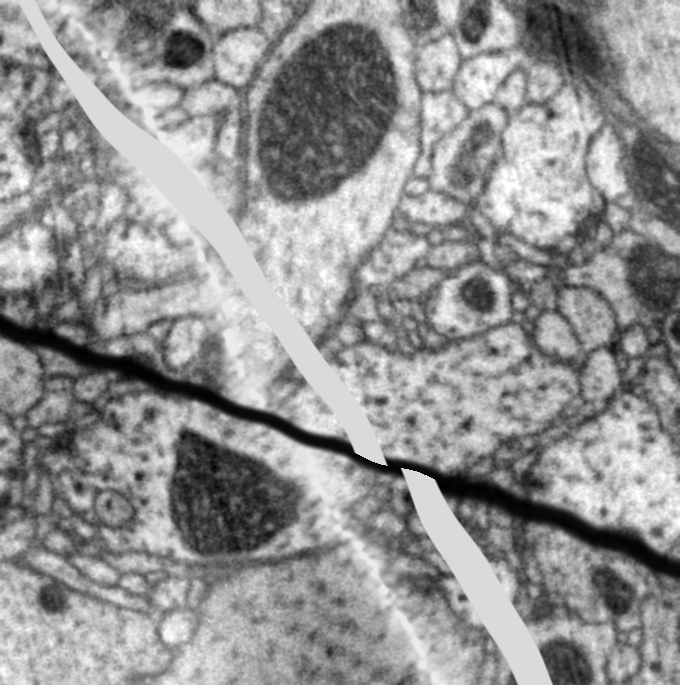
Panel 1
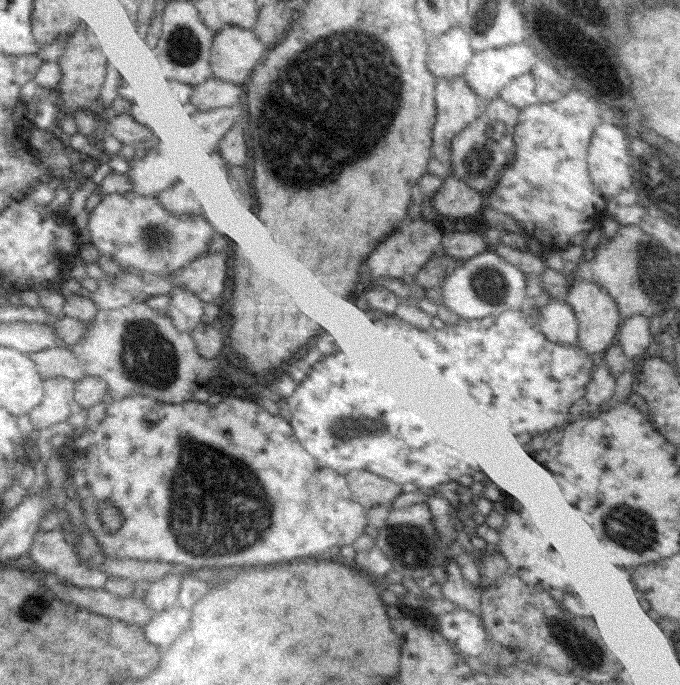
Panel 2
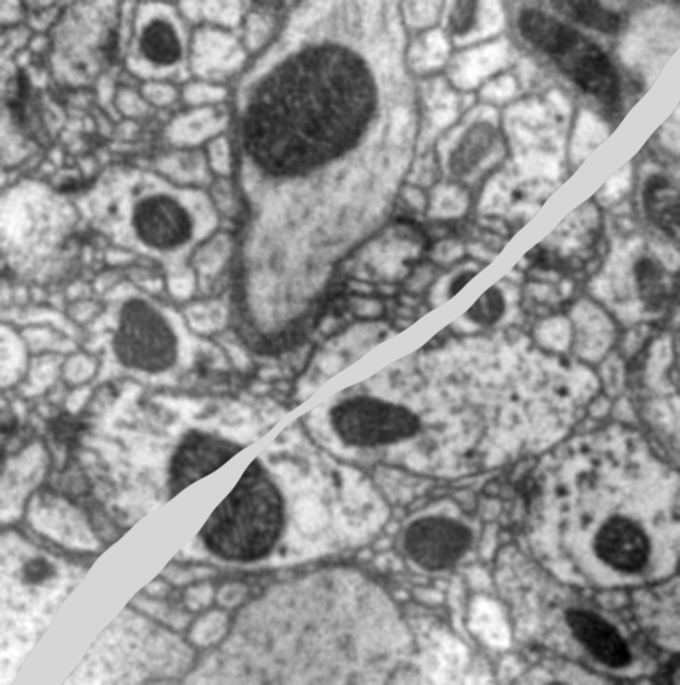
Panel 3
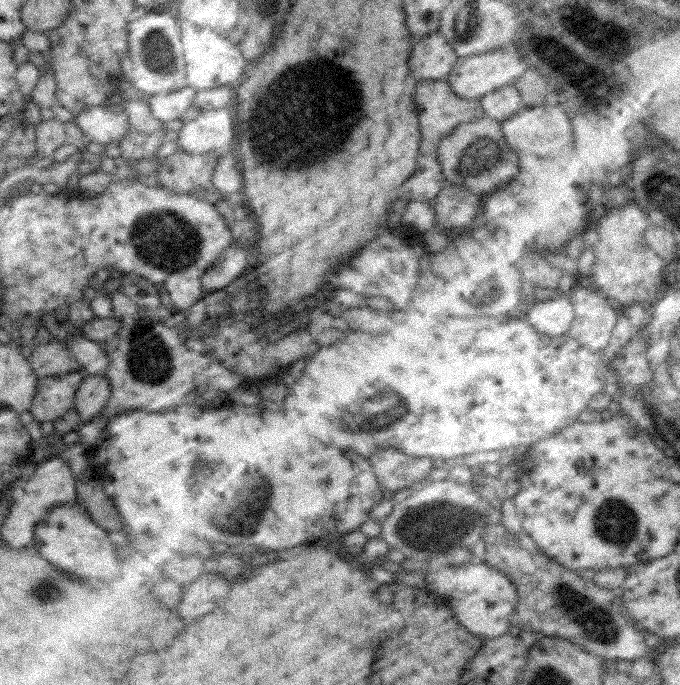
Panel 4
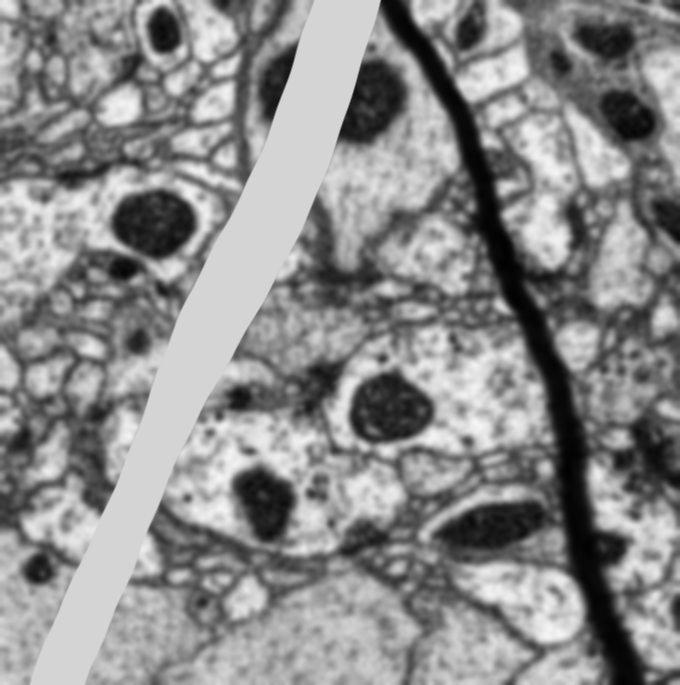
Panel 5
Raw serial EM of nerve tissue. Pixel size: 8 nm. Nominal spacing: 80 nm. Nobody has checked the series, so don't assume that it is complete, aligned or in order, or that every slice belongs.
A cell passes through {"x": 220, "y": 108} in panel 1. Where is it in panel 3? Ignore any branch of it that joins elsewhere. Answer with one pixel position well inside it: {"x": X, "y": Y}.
{"x": 198, "y": 94}

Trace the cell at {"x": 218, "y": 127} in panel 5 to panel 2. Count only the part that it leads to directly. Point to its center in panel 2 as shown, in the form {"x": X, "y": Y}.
{"x": 186, "y": 197}

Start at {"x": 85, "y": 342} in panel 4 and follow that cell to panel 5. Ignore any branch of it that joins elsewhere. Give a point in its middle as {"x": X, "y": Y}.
{"x": 85, "y": 345}

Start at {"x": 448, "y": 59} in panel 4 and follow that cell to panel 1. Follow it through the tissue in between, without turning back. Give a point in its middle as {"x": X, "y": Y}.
{"x": 436, "y": 67}

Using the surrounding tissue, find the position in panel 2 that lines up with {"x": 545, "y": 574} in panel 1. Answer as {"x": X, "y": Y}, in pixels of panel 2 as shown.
{"x": 512, "y": 632}

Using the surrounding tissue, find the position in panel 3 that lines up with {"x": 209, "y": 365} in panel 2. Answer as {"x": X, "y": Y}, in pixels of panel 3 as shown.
{"x": 210, "y": 351}

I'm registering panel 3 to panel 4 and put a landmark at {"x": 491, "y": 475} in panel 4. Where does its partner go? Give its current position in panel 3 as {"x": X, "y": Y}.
{"x": 495, "y": 491}

